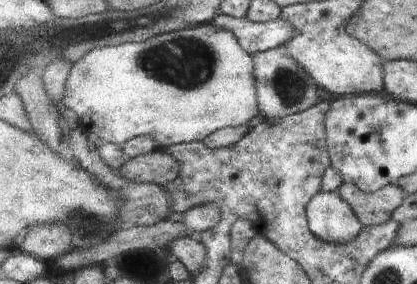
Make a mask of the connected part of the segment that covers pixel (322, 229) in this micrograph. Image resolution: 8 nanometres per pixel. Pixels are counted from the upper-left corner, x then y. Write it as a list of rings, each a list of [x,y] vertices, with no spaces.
[[[340,192],[319,193],[308,207],[310,229],[323,241],[349,243],[359,239],[364,225]]]

